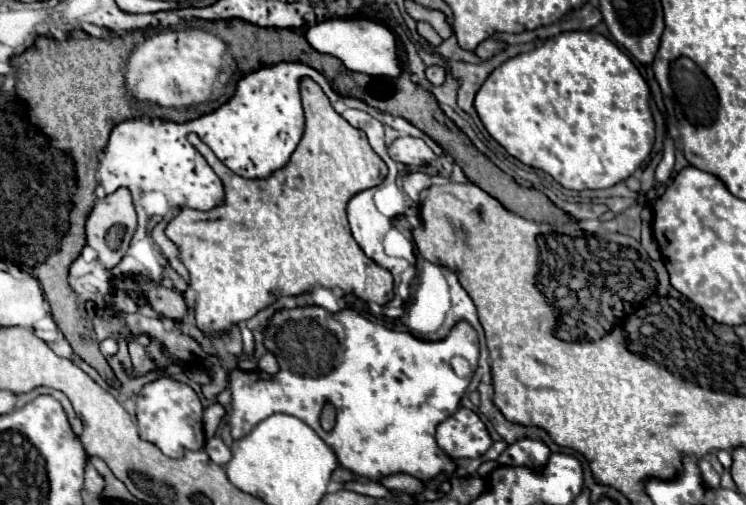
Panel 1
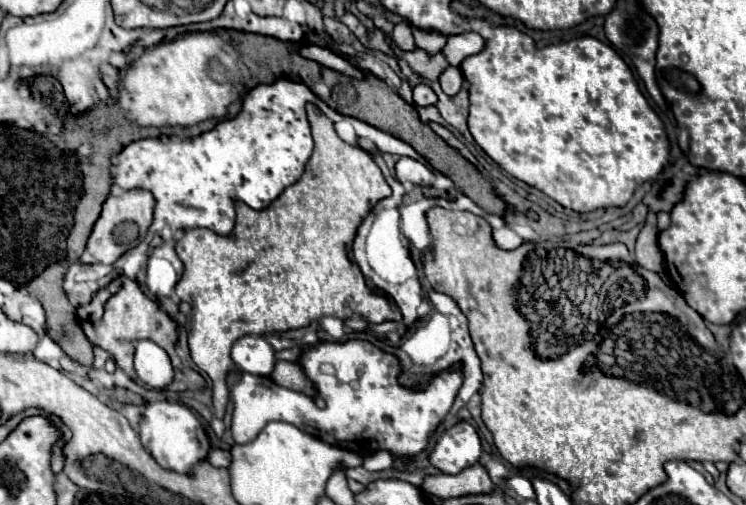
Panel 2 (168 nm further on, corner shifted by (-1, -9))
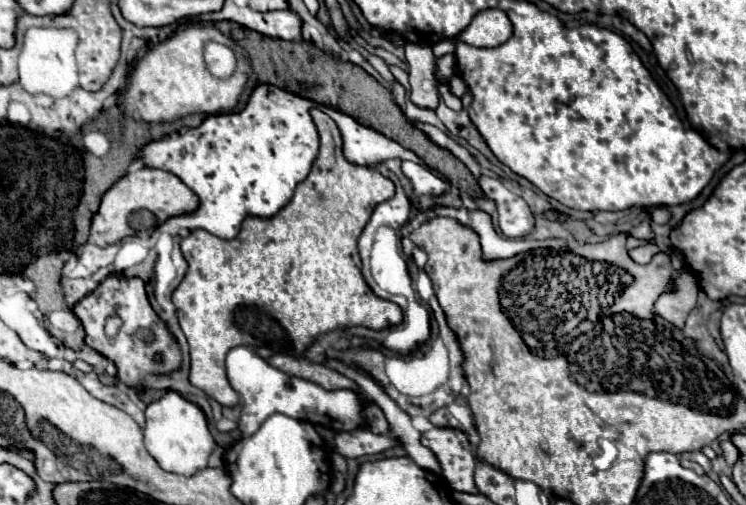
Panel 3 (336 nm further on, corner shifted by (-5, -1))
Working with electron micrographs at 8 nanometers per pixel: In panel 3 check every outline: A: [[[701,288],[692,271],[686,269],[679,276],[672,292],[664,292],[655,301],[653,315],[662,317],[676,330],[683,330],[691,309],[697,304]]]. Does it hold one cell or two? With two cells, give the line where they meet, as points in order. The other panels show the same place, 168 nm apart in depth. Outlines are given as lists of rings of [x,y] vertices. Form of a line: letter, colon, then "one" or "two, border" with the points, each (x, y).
A: one

